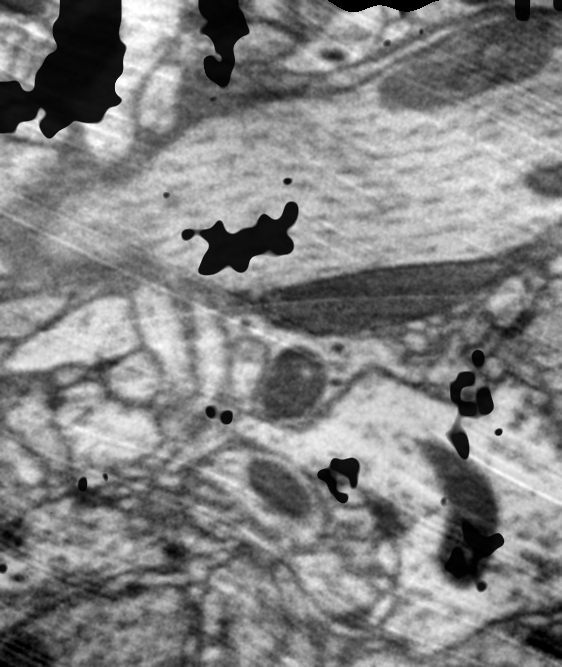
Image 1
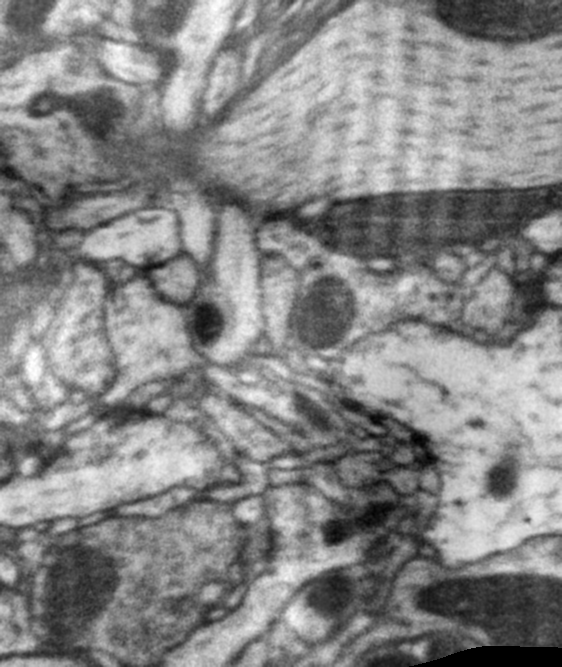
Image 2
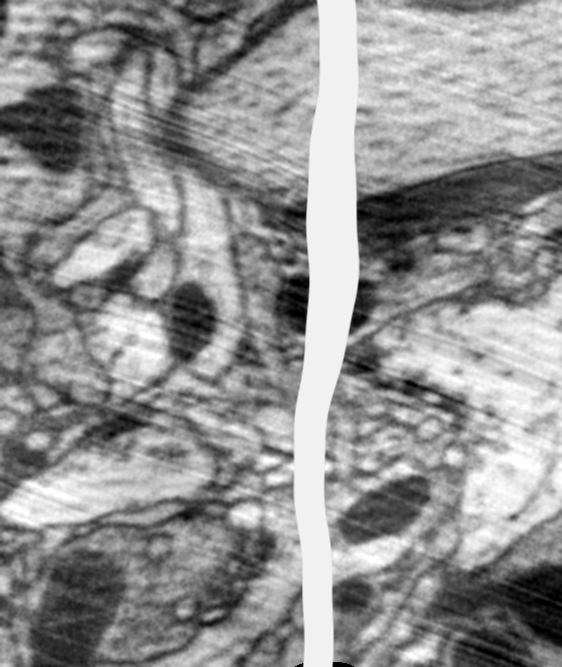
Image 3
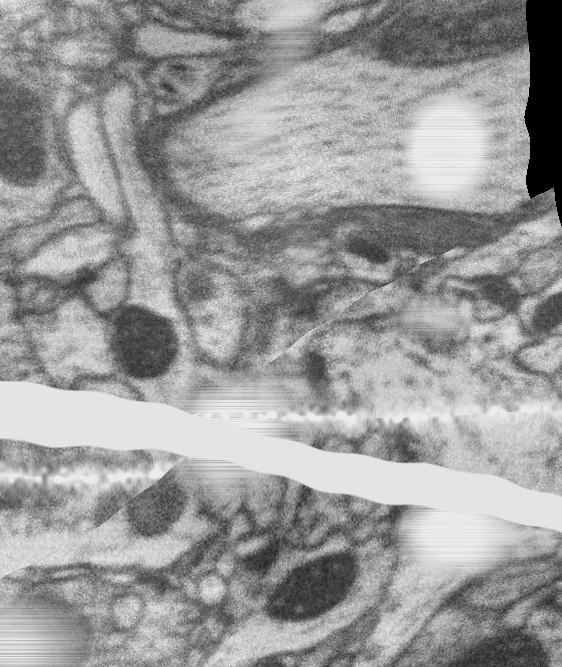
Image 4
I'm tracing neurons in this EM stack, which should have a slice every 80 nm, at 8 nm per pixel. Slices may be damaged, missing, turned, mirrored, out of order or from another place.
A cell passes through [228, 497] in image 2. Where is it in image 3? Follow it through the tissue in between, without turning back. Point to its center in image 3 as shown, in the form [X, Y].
[248, 486]

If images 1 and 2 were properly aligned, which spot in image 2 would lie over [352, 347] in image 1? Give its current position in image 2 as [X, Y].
[389, 277]

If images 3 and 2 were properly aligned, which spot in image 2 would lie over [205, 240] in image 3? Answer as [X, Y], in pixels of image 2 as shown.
[228, 251]

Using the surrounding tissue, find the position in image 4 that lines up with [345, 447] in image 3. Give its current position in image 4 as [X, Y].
[286, 512]

